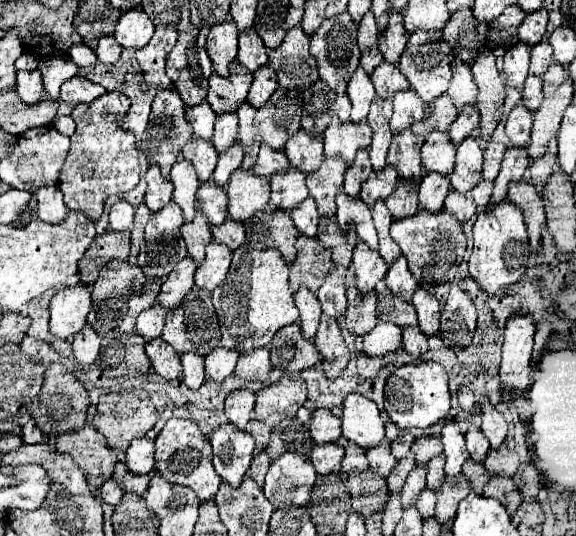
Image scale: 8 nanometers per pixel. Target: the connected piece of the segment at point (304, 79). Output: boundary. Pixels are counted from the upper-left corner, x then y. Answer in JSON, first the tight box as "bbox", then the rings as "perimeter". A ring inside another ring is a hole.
{"bbox":[270,25,318,89],"perimeter":[[[302,25],[292,27],[282,45],[270,51],[270,67],[278,75],[280,87],[306,89],[318,79],[316,59],[308,51],[310,37],[302,31]]]}

